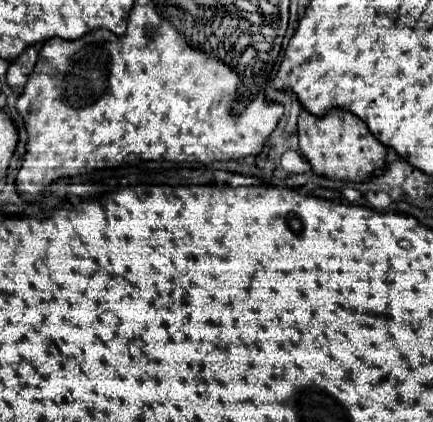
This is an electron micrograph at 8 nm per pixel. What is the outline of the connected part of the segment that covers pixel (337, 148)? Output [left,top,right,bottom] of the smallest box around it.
[298,108,386,182]

